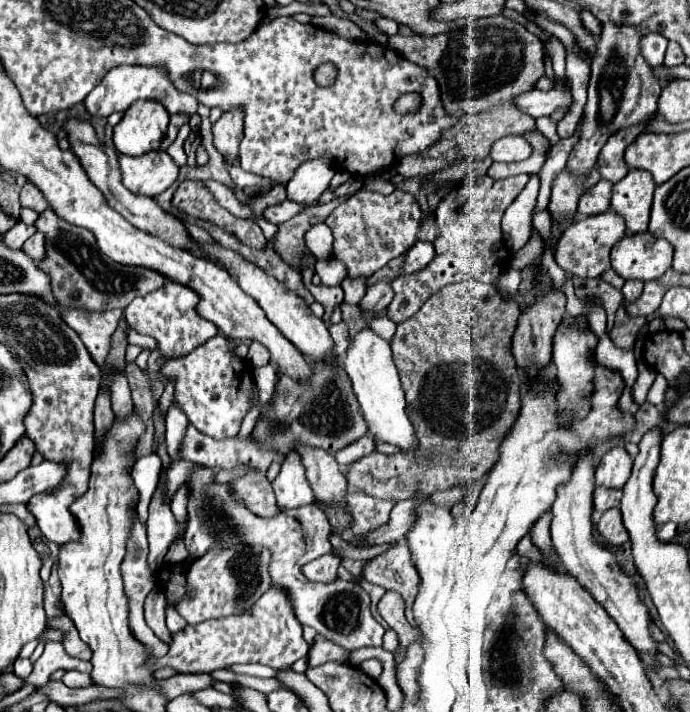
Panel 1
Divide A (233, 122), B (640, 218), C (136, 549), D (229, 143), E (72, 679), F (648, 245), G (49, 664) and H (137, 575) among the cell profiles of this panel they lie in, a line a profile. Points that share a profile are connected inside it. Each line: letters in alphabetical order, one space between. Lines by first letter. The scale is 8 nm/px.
A D
B
C H
E
F
G

